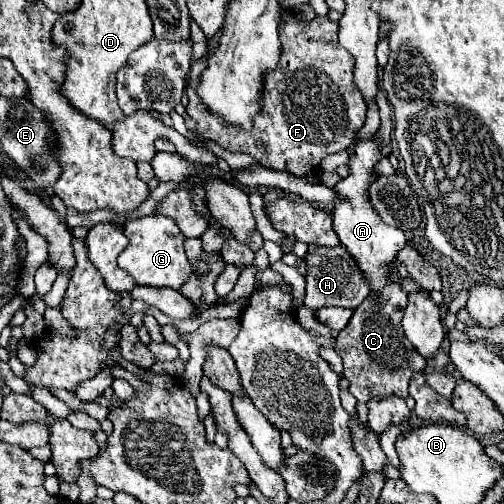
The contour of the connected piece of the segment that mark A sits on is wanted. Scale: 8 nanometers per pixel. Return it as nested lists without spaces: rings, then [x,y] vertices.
[[[377,134],[365,138],[365,140],[355,140],[349,146],[349,176],[339,180],[335,184],[335,194],[337,200],[333,202],[333,230],[341,238],[341,244],[347,246],[347,250],[353,254],[357,260],[363,276],[367,276],[371,292],[379,292],[387,282],[389,276],[385,272],[385,264],[395,260],[395,254],[399,248],[407,244],[407,238],[403,230],[385,224],[379,214],[373,210],[373,204],[369,200],[369,186],[377,178],[375,164],[383,158],[383,142],[377,138]]]

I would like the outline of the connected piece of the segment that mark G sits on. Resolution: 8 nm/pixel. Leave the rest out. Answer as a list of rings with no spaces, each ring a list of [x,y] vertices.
[[[151,214],[151,216],[141,216],[141,218],[131,218],[123,224],[125,228],[125,236],[129,238],[127,248],[119,254],[117,264],[131,274],[137,284],[141,286],[167,286],[173,290],[179,290],[183,286],[183,282],[187,282],[191,278],[191,262],[187,260],[183,242],[185,236],[183,232],[175,226],[173,218],[161,216],[161,214]]]

